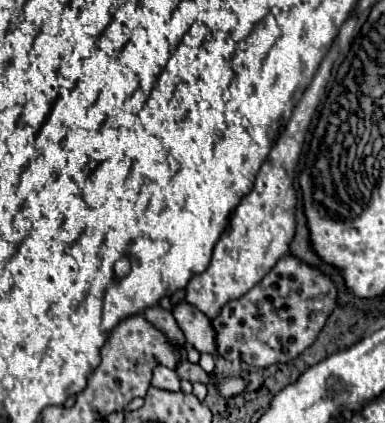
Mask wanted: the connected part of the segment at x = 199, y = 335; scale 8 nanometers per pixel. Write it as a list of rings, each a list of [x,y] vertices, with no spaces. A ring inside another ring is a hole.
[[[184,300],[178,306],[174,306],[172,314],[178,326],[182,328],[188,344],[192,344],[198,352],[208,352],[212,356],[218,354],[216,332],[210,318],[206,318],[200,310],[194,310],[194,306],[186,304]]]

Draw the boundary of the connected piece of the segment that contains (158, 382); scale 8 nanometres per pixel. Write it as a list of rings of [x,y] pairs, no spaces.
[[[156,366],[154,368],[154,378],[152,378],[152,386],[160,388],[160,390],[170,390],[170,392],[178,392],[180,390],[180,378],[174,370],[166,368],[166,366]]]

